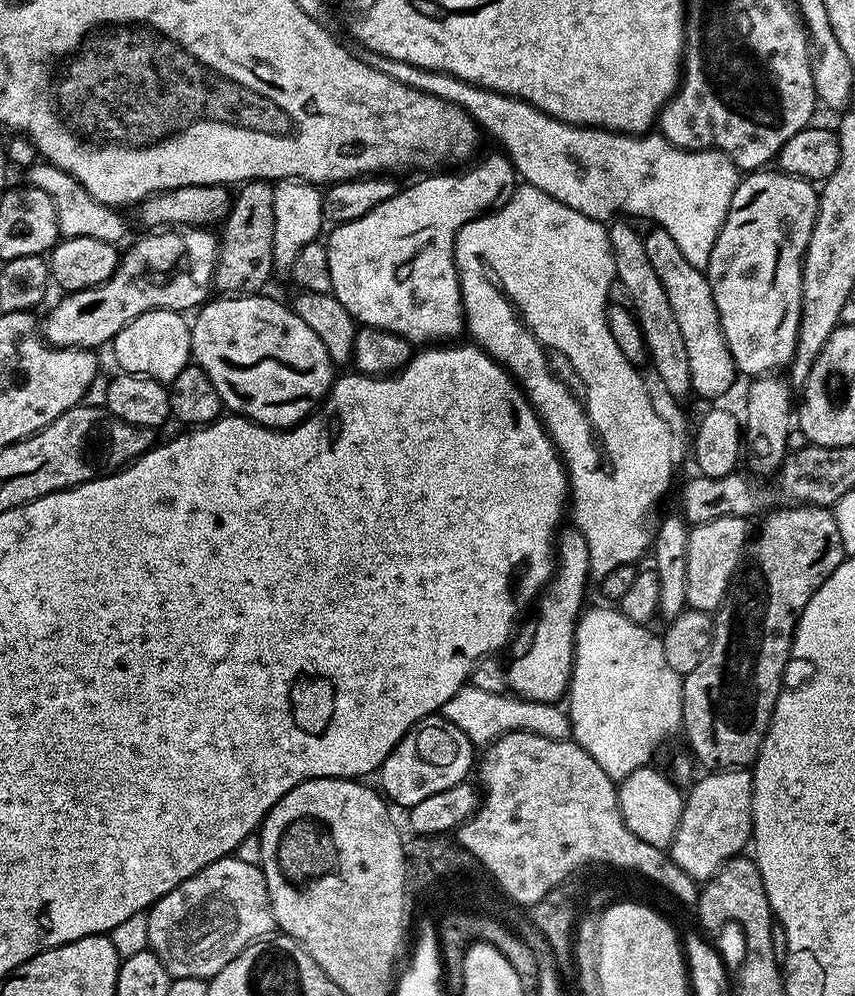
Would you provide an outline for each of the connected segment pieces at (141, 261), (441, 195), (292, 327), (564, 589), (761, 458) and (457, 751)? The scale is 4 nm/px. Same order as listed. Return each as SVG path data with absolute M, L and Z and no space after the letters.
M176 226L171 230L152 230L141 240L136 240L128 249L123 249L120 265L102 282L93 288L81 292L70 292L61 295L60 301L42 316L42 335L53 348L86 348L100 350L100 347L111 345L118 330L125 328L134 318L154 310L170 310L181 314L187 308L196 310L209 299L213 291L212 279L216 269L216 259L220 241L215 231L208 228L190 228Z
M499 155L488 156L485 160L477 159L471 165L473 168L469 172L456 172L453 176L425 175L428 176L425 180L420 180L417 184L410 185L409 188L401 187L396 195L390 197L386 202L382 202L382 206L374 206L374 210L370 210L370 214L362 214L362 218L354 218L354 222L337 224L331 229L333 232L326 237L328 261L330 262L330 282L332 283L331 293L338 298L338 302L342 302L342 306L346 306L346 310L351 314L357 325L393 332L402 338L406 338L413 346L436 346L441 342L452 342L459 337L456 336L459 332L465 331L460 275L456 269L456 236L462 230L462 226L466 226L472 220L477 220L480 216L491 213L493 210L500 209L516 193L518 177L515 168L512 166L512 161L508 159L507 155Z
M228 294L223 298L209 299L195 313L196 321L191 321L192 329L192 360L195 367L202 369L210 378L210 382L214 382L214 390L218 390L220 395L220 403L229 413L237 416L247 416L249 420L262 424L266 428L274 428L283 430L293 428L295 424L300 424L303 420L308 419L313 412L316 411L318 405L327 396L328 391L332 388L334 379L334 365L330 354L326 354L326 346L322 346L322 338L318 338L318 334L314 334L314 330L310 330L310 326L306 326L306 322L302 322L302 318L298 318L298 314L291 307L288 308L284 304L279 304L276 300L271 300L268 294Z
M575 526L566 528L559 533L558 543L554 548L558 557L554 564L554 575L538 600L540 617L536 620L532 641L529 642L528 649L513 664L507 665L507 687L522 700L556 704L559 696L563 697L569 691L576 624L586 604L584 587L587 586L588 580L590 581L590 550L579 528Z
M776 374L755 377L748 388L748 401L744 404L742 414L742 448L746 453L746 460L752 463L751 471L775 473L784 463L785 456L790 451L788 439L794 432L794 400L787 379L779 380Z
M421 722L411 728L378 769L379 791L393 805L401 804L401 809L413 808L422 802L422 798L430 798L430 794L438 794L442 790L450 790L450 786L465 783L469 779L468 771L471 768L473 771L474 745L470 738L453 724L445 723L444 728L439 728L432 723L436 722Z

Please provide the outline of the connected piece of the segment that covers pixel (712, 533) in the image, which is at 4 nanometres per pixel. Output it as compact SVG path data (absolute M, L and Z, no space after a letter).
M723 516L722 518L714 518L714 522L706 522L705 524L697 524L688 533L688 545L686 546L686 598L688 599L687 607L697 608L709 614L715 613L717 609L723 605L724 598L728 594L728 585L732 583L732 577L736 575L741 563L742 557L746 552L746 545L750 540L750 532L748 536L749 521L742 516Z

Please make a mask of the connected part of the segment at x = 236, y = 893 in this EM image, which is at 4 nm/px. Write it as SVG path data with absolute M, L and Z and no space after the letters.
M234 854L198 870L186 882L174 886L170 894L157 900L146 912L148 918L148 947L166 966L173 978L202 978L208 980L220 973L246 946L273 935L276 919L266 890L266 878L259 864L242 862Z

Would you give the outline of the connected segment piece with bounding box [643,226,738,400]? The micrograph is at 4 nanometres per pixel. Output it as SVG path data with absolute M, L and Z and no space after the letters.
M652 226L649 229L649 232L643 233L646 258L650 258L650 266L654 266L654 274L658 274L658 282L662 282L662 290L666 290L666 298L674 310L678 330L682 330L682 342L686 342L686 358L690 362L692 392L705 396L708 400L724 396L738 377L738 369L728 343L724 340L718 306L714 302L707 275L686 262L682 250L678 250L678 242L674 242L674 238L670 238L664 228Z

